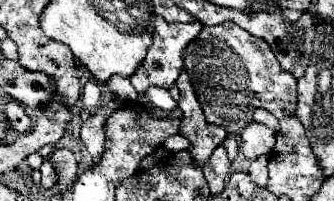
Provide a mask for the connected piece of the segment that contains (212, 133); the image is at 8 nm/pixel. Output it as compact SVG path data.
M186 73L178 75L178 89L180 89L180 99L178 107L182 109L184 121L180 133L192 141L192 157L194 165L204 165L212 151L226 139L226 129L206 123L206 117L202 115L202 105L196 101L198 97L194 95L194 87L190 83L190 77Z

